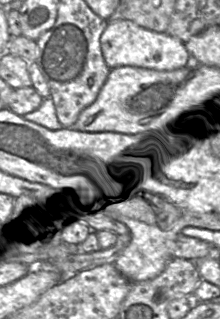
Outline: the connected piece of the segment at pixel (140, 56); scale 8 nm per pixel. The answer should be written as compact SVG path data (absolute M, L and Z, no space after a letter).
M129 20L109 21L100 42L104 60L110 70L132 66L157 71L173 71L186 67L190 59L185 44L176 37L168 33L147 30Z

